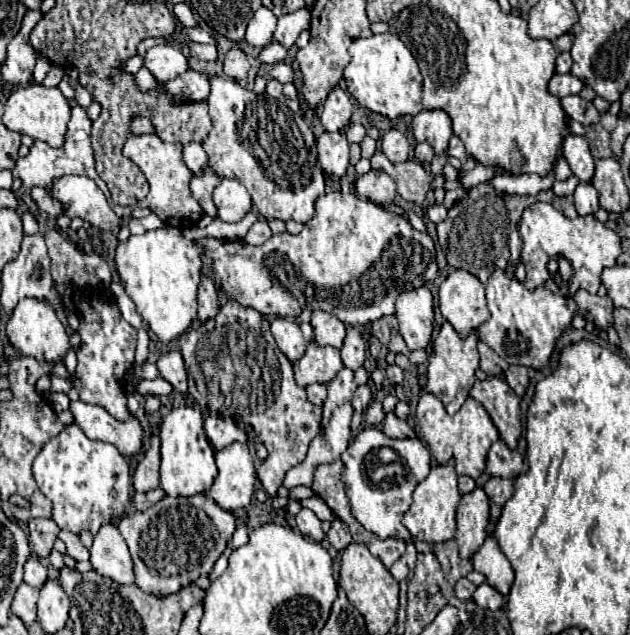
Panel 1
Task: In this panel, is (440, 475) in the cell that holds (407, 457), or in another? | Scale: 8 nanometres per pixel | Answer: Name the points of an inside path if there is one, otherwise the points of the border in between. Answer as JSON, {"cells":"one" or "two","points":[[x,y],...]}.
{"cells":"two","points":[[413,540],[412,534],[405,528],[402,519],[405,512],[411,507],[412,495],[417,484],[427,478],[432,465]]}

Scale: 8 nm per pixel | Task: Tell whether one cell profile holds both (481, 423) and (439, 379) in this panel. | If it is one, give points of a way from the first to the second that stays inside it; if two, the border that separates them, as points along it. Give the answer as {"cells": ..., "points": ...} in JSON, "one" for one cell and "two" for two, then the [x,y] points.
{"cells":"two","points":[[424,391],[434,394],[450,415],[455,415],[461,409],[465,400],[470,397]]}

